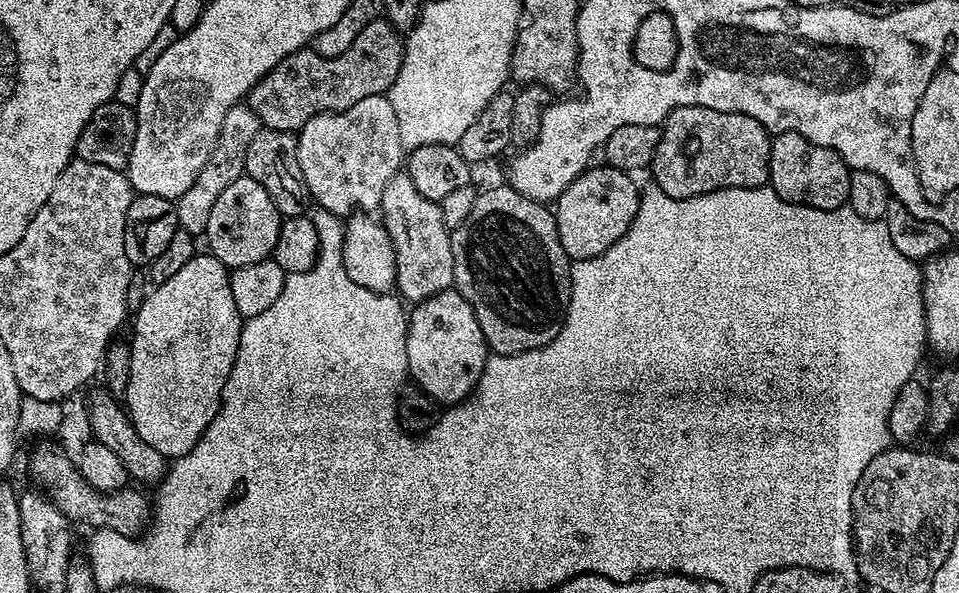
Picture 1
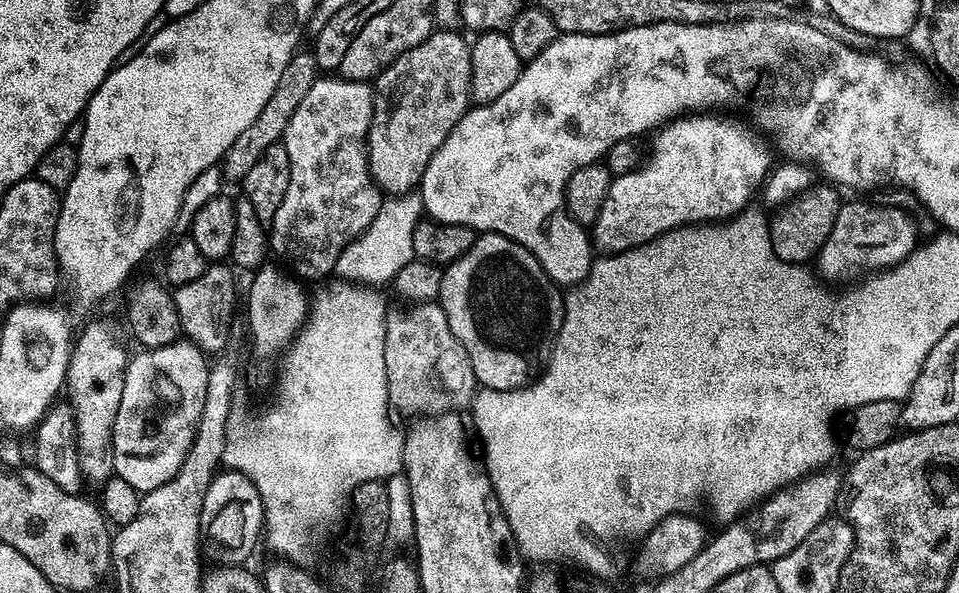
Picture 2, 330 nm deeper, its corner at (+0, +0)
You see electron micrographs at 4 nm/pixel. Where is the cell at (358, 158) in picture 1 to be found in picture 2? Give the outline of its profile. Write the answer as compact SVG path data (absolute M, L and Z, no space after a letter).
M318 78L314 86L310 86L306 98L298 102L298 110L290 117L282 141L286 154L290 154L290 186L286 186L286 198L282 198L282 206L278 206L278 214L274 214L270 225L270 248L282 259L297 264L294 272L300 278L331 277L336 270L338 254L374 222L374 214L378 214L382 203L382 193L368 173L366 151L368 127L372 121L373 85L363 80L335 79Z

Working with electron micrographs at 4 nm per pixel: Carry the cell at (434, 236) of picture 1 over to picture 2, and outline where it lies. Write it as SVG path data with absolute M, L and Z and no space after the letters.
M429 302L409 309L405 316L388 320L384 339L386 390L391 411L412 418L463 413L463 408L465 411L471 405L478 385L462 342L454 338L454 330L450 330L450 322L446 322L439 303Z

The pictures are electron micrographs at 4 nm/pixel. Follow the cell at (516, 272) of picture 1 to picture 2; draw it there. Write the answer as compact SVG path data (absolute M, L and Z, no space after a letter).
M497 232L477 235L474 246L443 269L438 303L474 366L477 385L490 390L524 388L539 377L552 356L565 314L561 289L544 273L538 258L526 246Z

